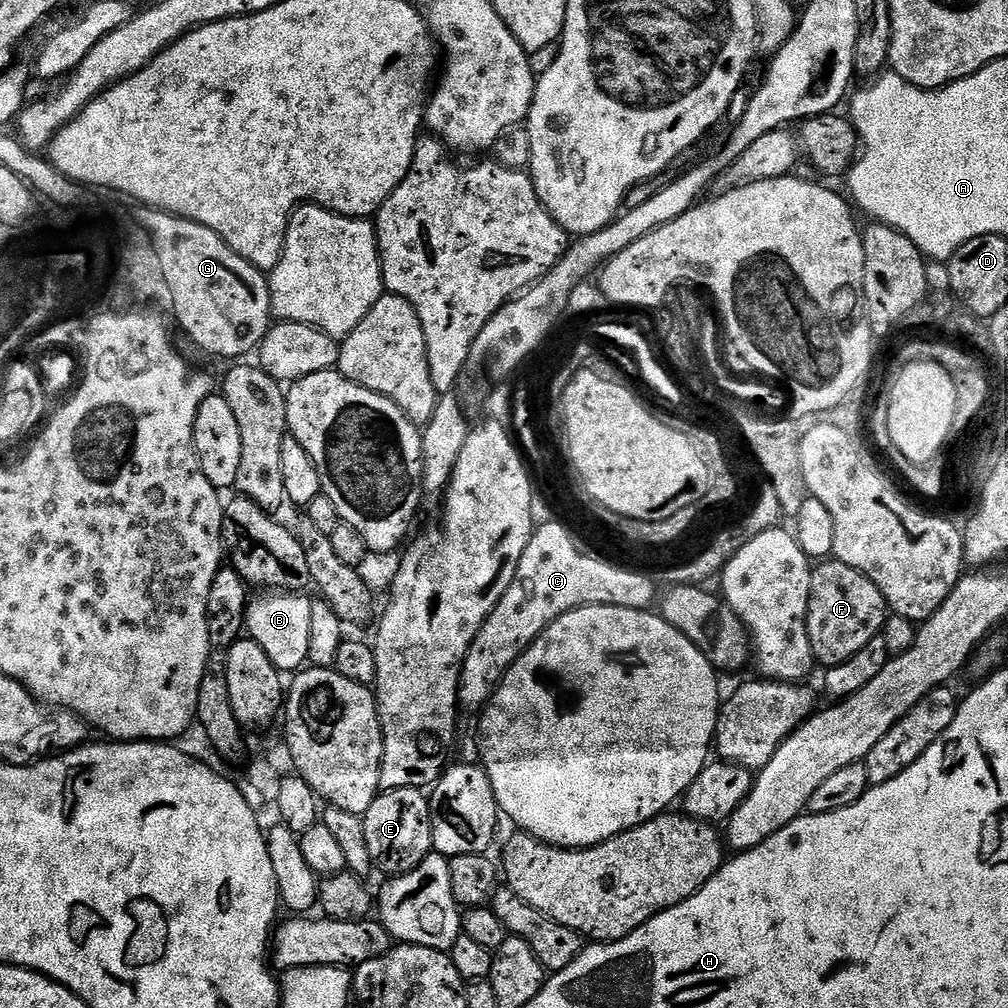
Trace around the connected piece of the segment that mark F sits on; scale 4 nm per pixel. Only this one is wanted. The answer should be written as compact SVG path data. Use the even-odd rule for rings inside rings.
M835 558L825 559L813 567L808 603L808 637L817 665L824 664L825 669L830 669L854 658L866 642L883 633L889 615L890 609L878 586L874 586L874 582L858 570Z

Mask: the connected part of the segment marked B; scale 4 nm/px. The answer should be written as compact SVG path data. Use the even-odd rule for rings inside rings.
M277 591L275 594L264 594L261 600L253 599L248 605L248 618L246 632L251 639L266 650L270 662L280 669L281 673L292 674L303 669L308 664L308 651L310 650L310 614L312 613L313 601L307 600L307 595L294 592Z

